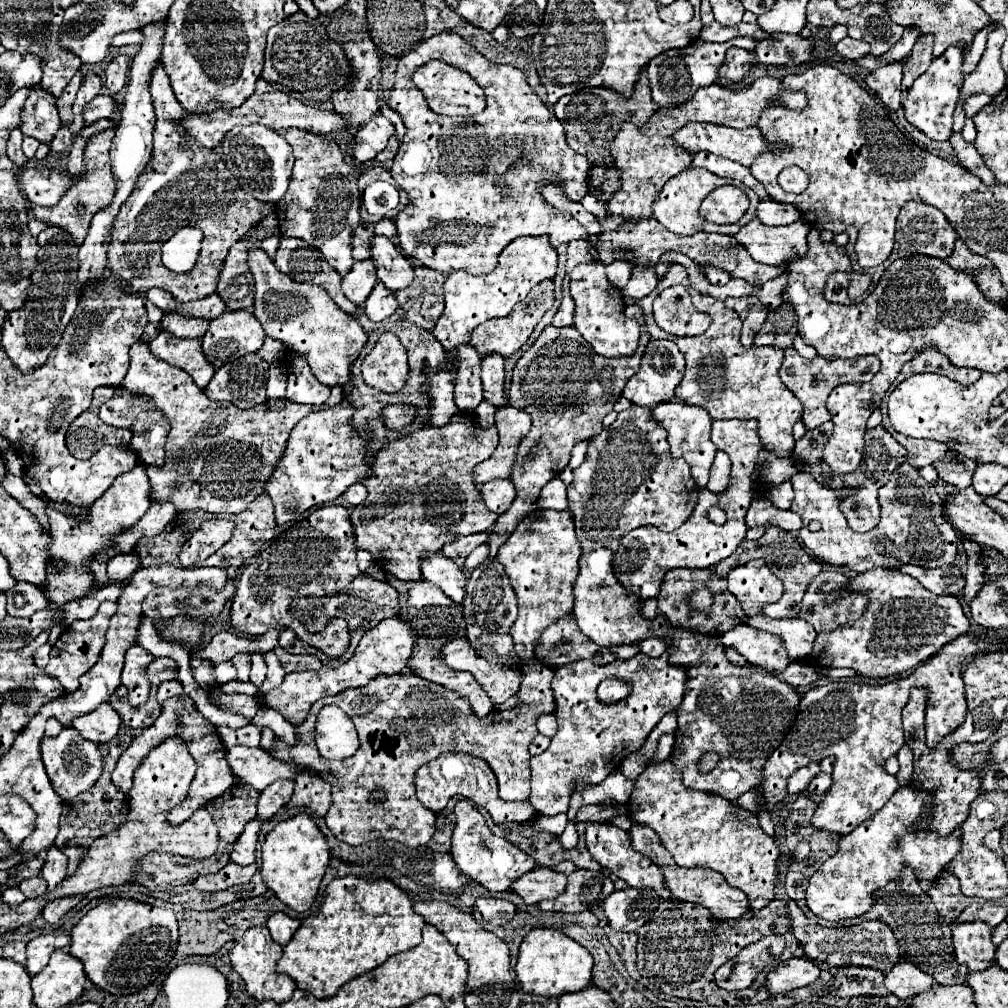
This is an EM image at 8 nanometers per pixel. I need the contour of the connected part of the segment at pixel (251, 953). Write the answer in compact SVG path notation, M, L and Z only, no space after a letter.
M252 927L252 929L248 929L242 935L242 939L234 945L234 949L230 951L232 967L246 981L246 991L254 999L258 999L258 1001L272 999L276 1003L282 1003L282 1001L288 1001L292 997L292 993L296 989L294 979L276 971L276 963L278 963L280 955L282 955L282 947L270 937L268 927Z

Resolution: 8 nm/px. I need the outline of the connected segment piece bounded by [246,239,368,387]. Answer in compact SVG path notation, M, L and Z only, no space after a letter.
M246 239L248 245L248 267L252 271L254 277L254 317L262 323L264 331L268 337L282 341L284 345L288 345L288 349L296 351L298 355L304 355L312 373L316 375L316 379L324 385L346 385L350 379L350 365L352 359L358 357L360 349L366 345L368 335L364 333L364 329L360 327L360 323L356 321L354 315L348 315L346 311L342 311L336 303L332 303L332 297L328 295L328 291L320 285L312 285L312 283L296 283L294 279L290 279L286 273L282 273L274 261L256 247L256 241Z

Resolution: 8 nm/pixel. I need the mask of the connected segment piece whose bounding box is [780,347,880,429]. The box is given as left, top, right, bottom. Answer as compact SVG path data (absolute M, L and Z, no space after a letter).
M790 347L790 349L784 349L784 363L780 369L780 379L802 401L802 405L804 405L802 423L806 425L806 429L816 429L818 425L830 421L830 415L826 409L826 399L838 385L870 381L878 369L880 369L880 361L876 361L876 357L826 359L826 357L818 355L812 361L802 361L798 351L794 347Z

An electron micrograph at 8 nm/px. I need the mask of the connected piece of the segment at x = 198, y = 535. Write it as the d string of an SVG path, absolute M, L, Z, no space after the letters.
M212 519L202 523L202 527L182 545L180 549L180 565L192 567L216 553L234 533L234 521L230 519Z

